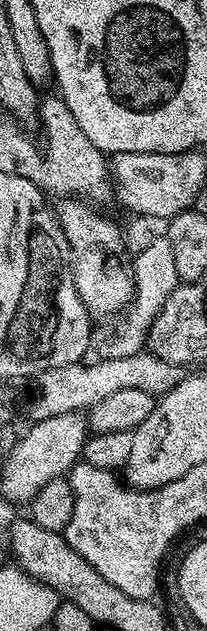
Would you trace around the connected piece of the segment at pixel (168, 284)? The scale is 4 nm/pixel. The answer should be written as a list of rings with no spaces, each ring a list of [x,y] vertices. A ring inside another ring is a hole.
[[[159,236],[148,242],[140,251],[135,251],[132,271],[136,281],[136,291],[132,303],[128,305],[122,317],[101,321],[93,325],[90,332],[90,344],[86,348],[83,361],[98,364],[102,360],[120,360],[122,356],[134,356],[145,349],[148,340],[148,330],[152,321],[158,316],[162,304],[181,285],[178,273],[175,272],[174,259],[171,255],[171,244],[164,236]]]

